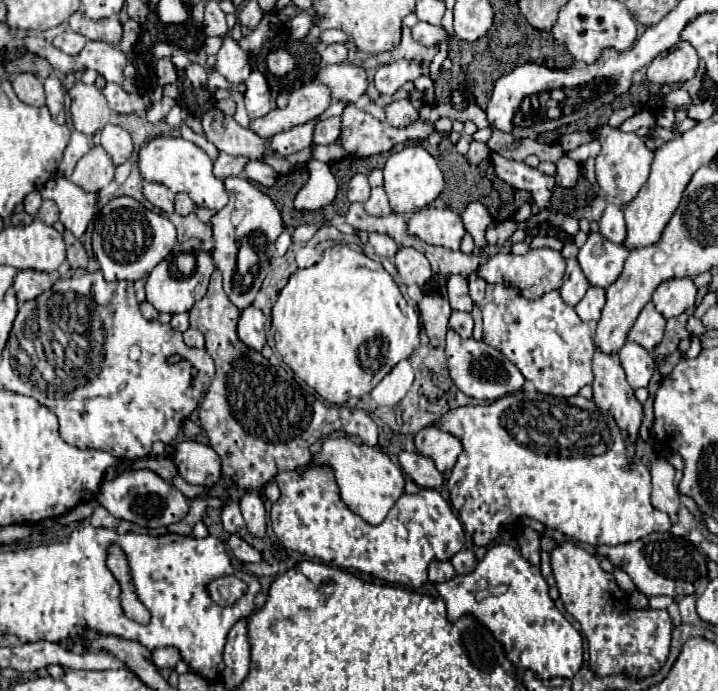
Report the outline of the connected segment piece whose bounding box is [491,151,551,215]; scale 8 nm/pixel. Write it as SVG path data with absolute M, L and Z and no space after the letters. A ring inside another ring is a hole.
M491 153L491 163L495 167L495 173L499 179L503 179L507 185L525 189L533 195L531 214L535 215L547 207L547 201L551 197L551 175L545 175L525 163L505 159L499 153Z

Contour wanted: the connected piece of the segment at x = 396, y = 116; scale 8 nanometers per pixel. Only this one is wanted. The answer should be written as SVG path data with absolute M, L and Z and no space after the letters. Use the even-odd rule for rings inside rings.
M399 99L387 105L385 115L391 127L407 127L419 119L419 111L407 99Z

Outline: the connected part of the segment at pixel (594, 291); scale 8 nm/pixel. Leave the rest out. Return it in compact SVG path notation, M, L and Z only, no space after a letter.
M589 287L585 297L575 305L577 315L587 323L597 323L605 305L605 289Z

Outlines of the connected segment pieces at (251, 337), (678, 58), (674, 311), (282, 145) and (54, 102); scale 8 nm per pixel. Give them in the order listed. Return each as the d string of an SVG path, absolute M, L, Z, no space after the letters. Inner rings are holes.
M249 305L241 311L241 319L237 325L239 339L255 351L261 351L265 345L265 315L255 305Z
M679 41L669 51L663 51L647 67L647 79L655 85L683 83L695 77L699 67L699 57L695 48L686 41Z
M669 279L655 289L653 305L665 319L671 319L689 309L695 303L695 295L697 289L691 279Z
M317 119L315 121L309 121L307 125L297 125L289 131L283 131L283 133L277 133L275 137L269 139L269 145L281 153L281 155L291 155L291 153L299 153L303 151L305 147L311 145L311 133L313 133L313 127L315 127Z
M49 75L45 79L45 93L47 93L47 109L57 123L65 123L65 109L63 109L63 91L61 79L57 75Z

